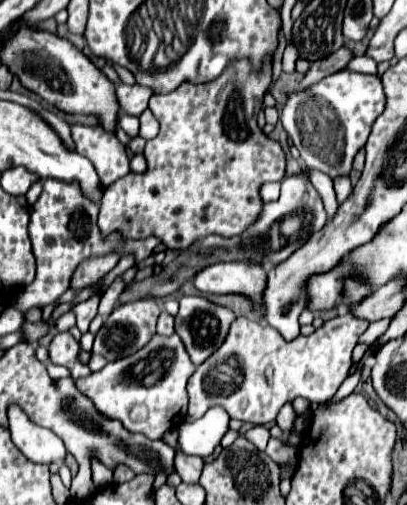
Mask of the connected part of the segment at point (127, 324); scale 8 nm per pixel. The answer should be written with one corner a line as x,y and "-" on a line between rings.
137,300
137,302
129,302
113,308
111,316
95,336
93,352
105,356
107,360
117,360
141,350
149,342
149,338
155,334
157,316
159,316
159,306
153,300

